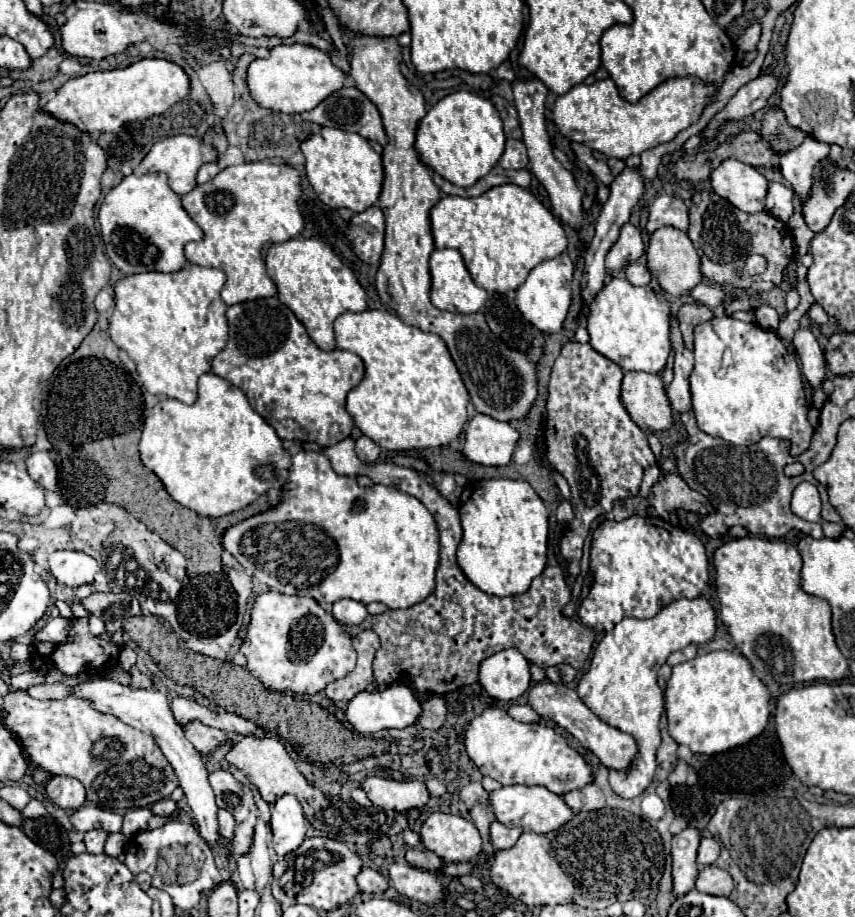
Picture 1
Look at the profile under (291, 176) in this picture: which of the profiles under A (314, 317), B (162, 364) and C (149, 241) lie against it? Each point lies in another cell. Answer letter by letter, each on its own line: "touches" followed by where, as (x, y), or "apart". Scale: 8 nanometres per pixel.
A: touches (265, 262)
B: touches (223, 273)
C: touches (197, 225)

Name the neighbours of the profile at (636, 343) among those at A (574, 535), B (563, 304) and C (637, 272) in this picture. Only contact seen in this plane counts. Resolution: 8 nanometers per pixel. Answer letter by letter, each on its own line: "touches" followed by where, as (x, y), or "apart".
A: touches (606, 357)
B: apart
C: touches (632, 283)

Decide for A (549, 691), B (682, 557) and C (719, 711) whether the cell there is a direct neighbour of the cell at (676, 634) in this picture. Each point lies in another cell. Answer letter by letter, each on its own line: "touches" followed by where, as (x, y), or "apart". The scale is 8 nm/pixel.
A: touches (613, 727)
B: touches (655, 614)
C: touches (664, 703)

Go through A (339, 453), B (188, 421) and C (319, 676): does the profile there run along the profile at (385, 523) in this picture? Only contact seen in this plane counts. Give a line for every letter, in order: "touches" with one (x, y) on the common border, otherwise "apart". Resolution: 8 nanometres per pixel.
A: touches (333, 467)
B: touches (288, 473)
C: touches (299, 595)

